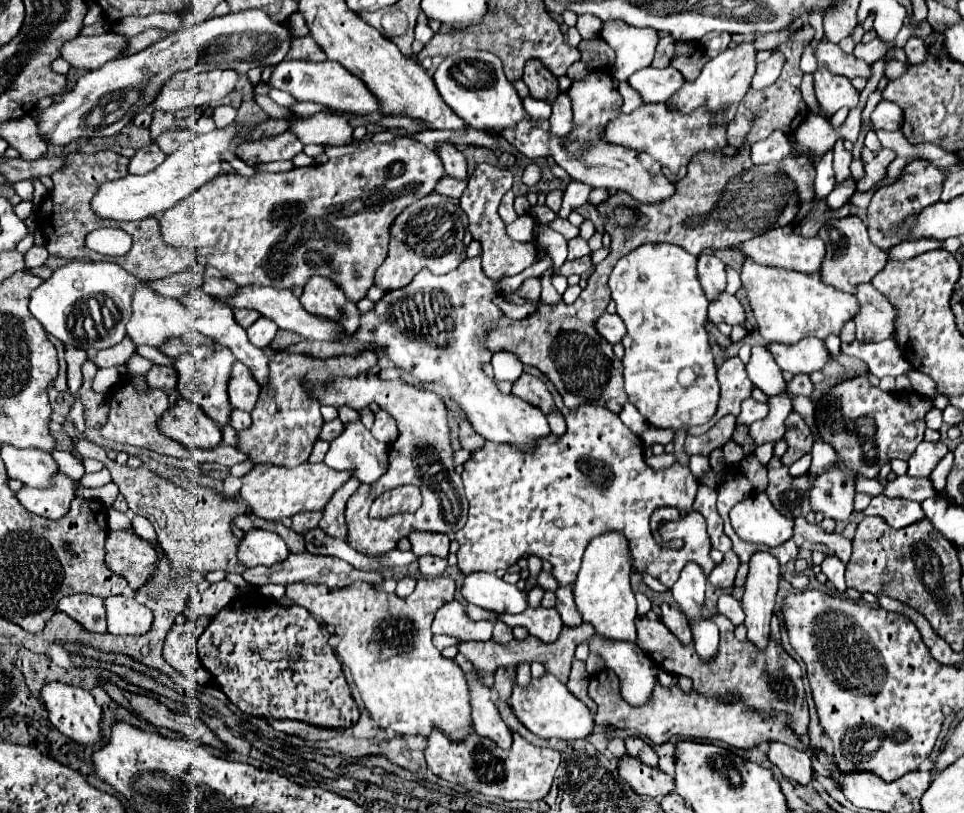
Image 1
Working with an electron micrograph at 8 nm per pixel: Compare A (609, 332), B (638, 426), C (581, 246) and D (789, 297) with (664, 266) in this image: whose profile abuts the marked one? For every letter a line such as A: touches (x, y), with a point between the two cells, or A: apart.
A: touches (624, 325)
B: touches (639, 412)
C: apart
D: apart

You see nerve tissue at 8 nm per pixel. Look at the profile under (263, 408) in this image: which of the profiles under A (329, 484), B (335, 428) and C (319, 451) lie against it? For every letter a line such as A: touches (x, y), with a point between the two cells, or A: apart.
A: touches (280, 465)
B: touches (320, 430)
C: touches (311, 450)

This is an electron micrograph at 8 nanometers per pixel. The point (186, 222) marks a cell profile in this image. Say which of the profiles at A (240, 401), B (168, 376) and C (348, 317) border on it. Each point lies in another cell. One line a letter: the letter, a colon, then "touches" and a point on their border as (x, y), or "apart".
A: apart
B: apart
C: touches (333, 283)

